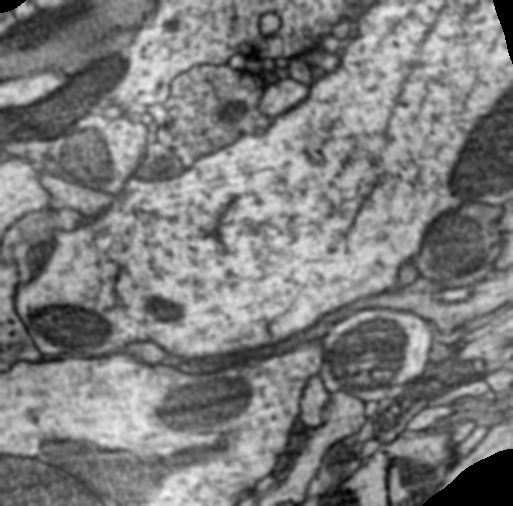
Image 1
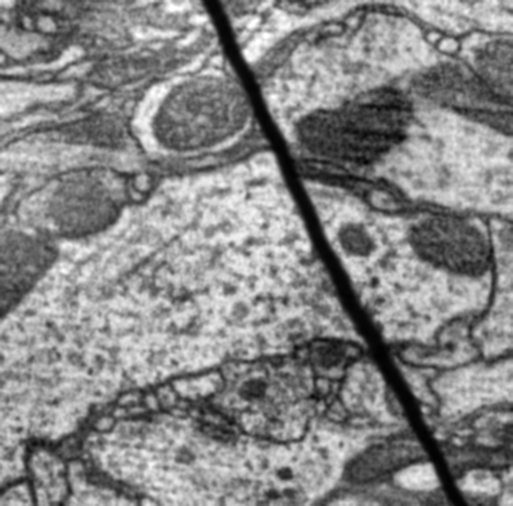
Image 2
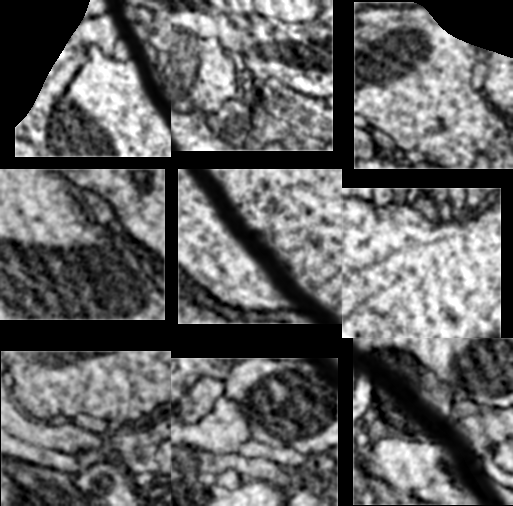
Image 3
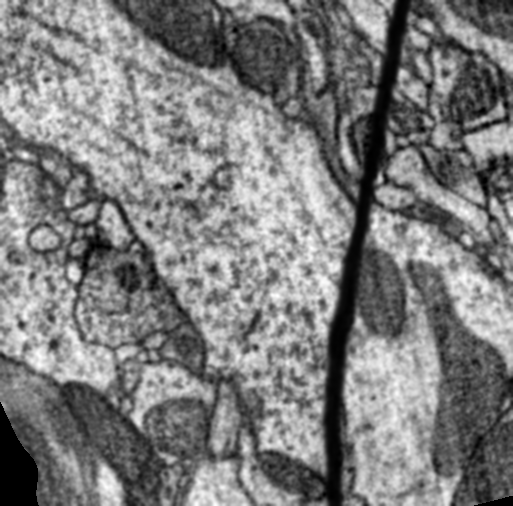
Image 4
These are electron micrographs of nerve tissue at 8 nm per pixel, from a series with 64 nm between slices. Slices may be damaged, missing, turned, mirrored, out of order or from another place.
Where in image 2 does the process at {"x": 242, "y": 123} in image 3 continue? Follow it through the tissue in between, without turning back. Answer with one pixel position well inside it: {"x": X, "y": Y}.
{"x": 330, "y": 358}

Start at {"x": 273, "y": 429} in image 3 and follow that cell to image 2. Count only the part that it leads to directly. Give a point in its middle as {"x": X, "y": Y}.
{"x": 183, "y": 117}

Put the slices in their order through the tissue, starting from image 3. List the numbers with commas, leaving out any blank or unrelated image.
3, 2, 1, 4

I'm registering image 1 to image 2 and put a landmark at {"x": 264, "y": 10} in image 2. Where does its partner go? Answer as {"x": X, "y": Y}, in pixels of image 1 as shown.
{"x": 313, "y": 495}

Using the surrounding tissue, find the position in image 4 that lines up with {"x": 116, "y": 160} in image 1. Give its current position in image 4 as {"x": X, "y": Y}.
{"x": 181, "y": 392}

